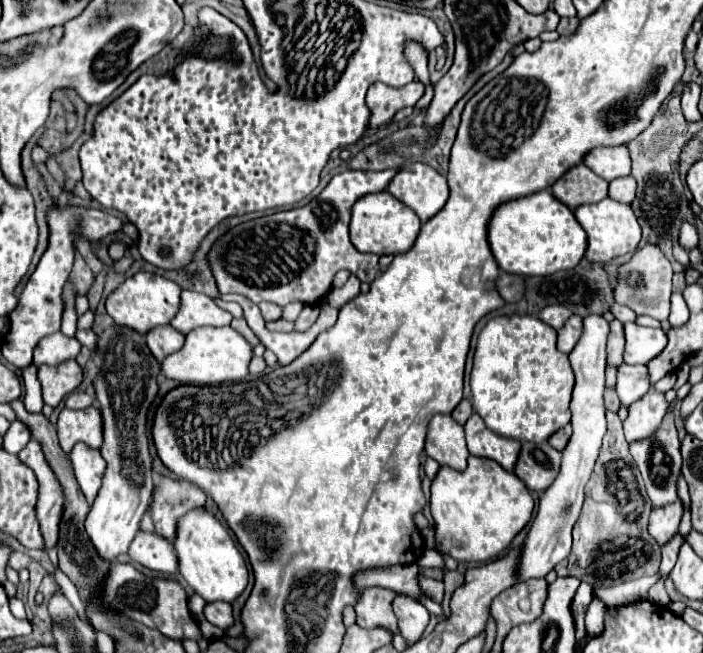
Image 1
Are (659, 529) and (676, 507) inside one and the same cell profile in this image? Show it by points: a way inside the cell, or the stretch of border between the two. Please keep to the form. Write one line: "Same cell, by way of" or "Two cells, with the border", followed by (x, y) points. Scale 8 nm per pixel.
Same cell, by way of (665, 518)

